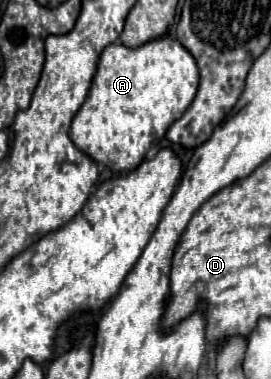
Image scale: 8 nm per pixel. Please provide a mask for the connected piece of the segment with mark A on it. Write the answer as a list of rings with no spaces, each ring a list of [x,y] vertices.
[[[169,36],[150,40],[138,48],[124,44],[106,46],[100,54],[86,102],[72,120],[72,142],[112,172],[138,168],[150,146],[164,138],[168,126],[176,122],[194,100],[198,76],[192,54]]]

